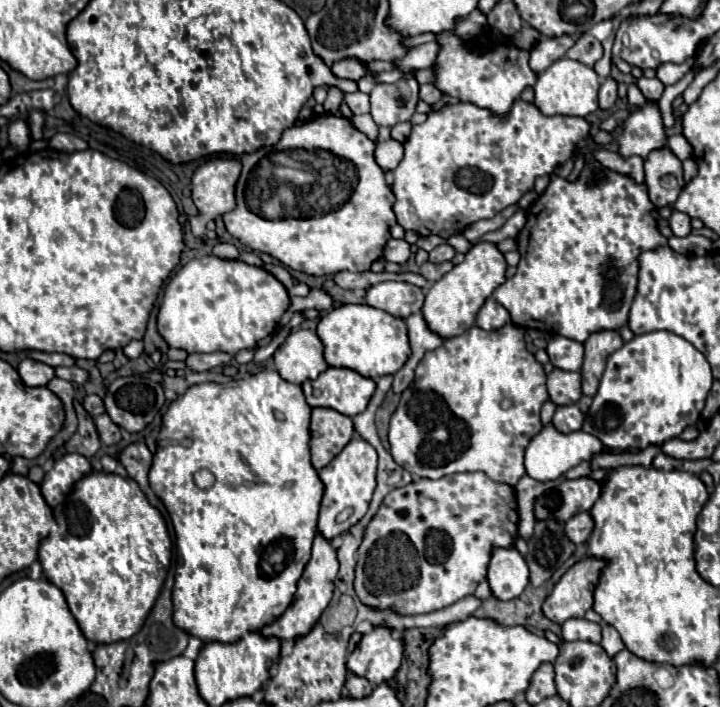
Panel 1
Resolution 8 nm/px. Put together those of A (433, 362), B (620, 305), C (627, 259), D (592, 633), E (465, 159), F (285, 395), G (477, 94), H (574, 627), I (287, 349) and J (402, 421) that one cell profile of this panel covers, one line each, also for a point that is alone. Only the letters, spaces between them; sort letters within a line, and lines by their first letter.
A J
B C
D H
E
F
G
I

